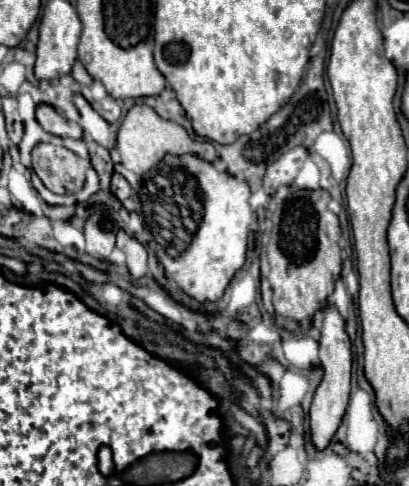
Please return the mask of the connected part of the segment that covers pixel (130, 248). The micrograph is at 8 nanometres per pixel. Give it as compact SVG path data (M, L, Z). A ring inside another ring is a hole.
M120 229L118 235L116 235L116 247L126 253L126 265L128 265L128 269L130 269L132 277L134 277L134 279L144 277L146 271L148 271L148 267L146 267L148 253L146 253L144 245L142 245L138 239L134 239L132 235L128 235L126 231Z

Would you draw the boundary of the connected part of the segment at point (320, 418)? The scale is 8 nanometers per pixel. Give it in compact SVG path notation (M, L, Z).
M328 305L324 309L322 319L322 335L320 335L320 365L324 367L324 379L318 385L314 393L314 401L310 407L310 429L312 429L312 441L318 449L324 449L330 439L334 437L336 429L342 423L346 405L348 405L348 393L350 393L350 379L352 379L352 351L350 351L350 337L346 333L344 317L338 313L336 305Z

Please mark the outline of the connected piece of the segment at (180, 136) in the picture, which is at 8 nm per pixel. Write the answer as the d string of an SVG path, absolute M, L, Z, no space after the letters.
M146 103L132 105L128 109L120 129L118 129L115 147L110 150L114 170L123 175L133 189L139 190L141 187L138 186L143 181L144 173L148 173L158 161L162 161L162 157L166 153L174 153L174 155L192 153L192 155L198 155L198 157L202 157L202 159L206 159L210 163L216 159L216 149L214 149L212 141L192 139L182 125L162 119Z

